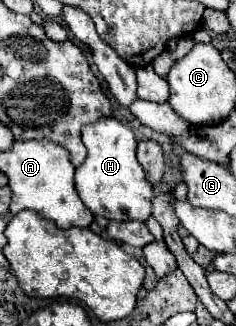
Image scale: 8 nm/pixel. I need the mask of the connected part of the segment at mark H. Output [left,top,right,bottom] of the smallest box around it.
[75,117,155,221]

